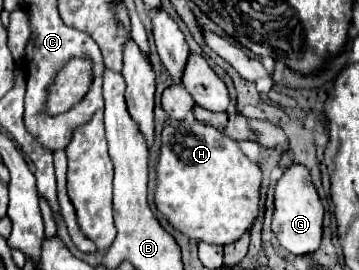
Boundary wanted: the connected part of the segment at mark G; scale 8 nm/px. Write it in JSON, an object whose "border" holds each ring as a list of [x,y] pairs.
{"border":[[[298,162],[286,164],[280,176],[280,184],[274,186],[272,232],[276,234],[278,242],[292,254],[308,254],[310,250],[316,250],[322,238],[322,218],[324,218],[324,208],[312,184],[308,168]]]}

